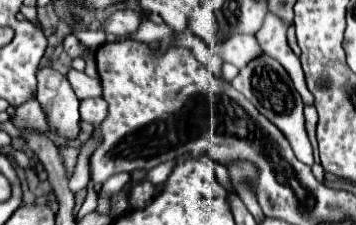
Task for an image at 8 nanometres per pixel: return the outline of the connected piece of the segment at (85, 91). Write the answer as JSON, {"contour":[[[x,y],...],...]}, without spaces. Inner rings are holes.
{"contour":[[[69,70],[67,80],[71,82],[71,88],[75,90],[77,98],[91,98],[91,96],[101,96],[103,88],[99,78],[89,78],[85,72]]]}

